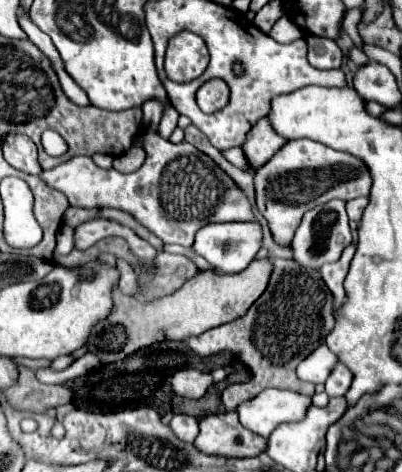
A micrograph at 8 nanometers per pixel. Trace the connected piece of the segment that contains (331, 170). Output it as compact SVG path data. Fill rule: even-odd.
M289 140L275 156L255 170L257 210L269 224L273 240L279 246L289 246L305 212L327 204L333 198L353 200L371 194L371 172L365 162L349 152L339 152L313 140Z

